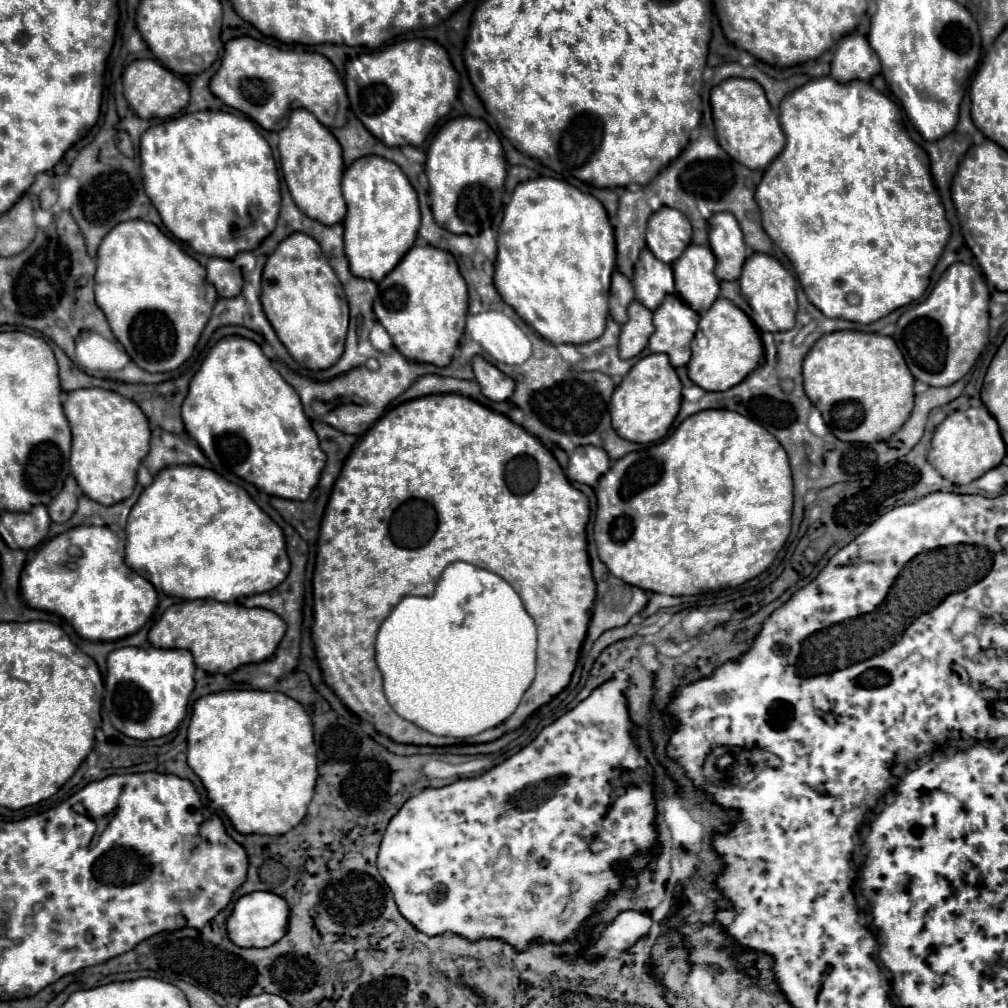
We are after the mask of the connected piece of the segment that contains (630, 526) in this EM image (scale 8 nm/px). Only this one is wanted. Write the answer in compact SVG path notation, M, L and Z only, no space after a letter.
M709 409L699 411L691 417L687 417L669 437L663 441L635 451L627 453L625 457L617 459L609 473L601 477L597 489L597 513L595 513L595 525L593 525L593 537L597 543L597 551L601 561L607 565L607 569L621 577L625 583L635 585L645 591L663 593L663 595L699 595L699 593L711 593L721 591L725 587L739 587L749 579L755 579L761 575L777 557L781 547L785 545L789 533L791 533L791 509L793 509L793 481L791 481L791 469L785 449L779 445L779 441L759 423L727 409Z

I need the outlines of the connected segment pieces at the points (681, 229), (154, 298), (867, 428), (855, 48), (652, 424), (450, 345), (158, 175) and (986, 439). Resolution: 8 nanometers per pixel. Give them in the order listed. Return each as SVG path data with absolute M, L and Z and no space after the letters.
M671 207L655 211L647 223L647 247L665 263L673 263L691 243L689 219Z
M123 221L105 235L97 251L95 301L135 365L163 373L191 357L217 301L205 275L205 267L153 223Z
M863 331L823 335L803 361L805 393L821 411L829 431L847 443L887 441L913 411L913 375L893 337Z
M849 33L835 45L835 55L831 61L831 77L835 81L869 81L879 73L879 69L879 57L873 53L863 35Z
M651 353L639 359L613 393L611 423L619 437L633 443L653 443L667 435L681 405L681 381L667 355Z
M415 245L379 283L379 297L373 311L405 359L447 367L465 329L467 285L451 253L431 245Z
M197 111L149 127L139 147L143 187L157 207L165 227L193 251L209 257L233 259L241 251L253 251L275 229L281 191L271 147L259 135L251 119L225 111Z
M969 407L965 411L953 411L935 429L933 439L931 439L931 451L929 451L929 463L941 473L941 477L945 477L951 483L959 483L959 485L979 479L985 471L997 467L1003 457L1005 457L1005 443L1001 441L1001 433L999 433L997 421L989 415L989 411L985 407Z

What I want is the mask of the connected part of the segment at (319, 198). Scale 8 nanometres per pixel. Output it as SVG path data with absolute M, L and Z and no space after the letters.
M295 109L289 115L287 127L279 131L279 155L285 183L297 207L307 217L323 225L341 223L347 211L345 199L341 195L341 175L345 165L341 157L341 145L333 133L307 109Z

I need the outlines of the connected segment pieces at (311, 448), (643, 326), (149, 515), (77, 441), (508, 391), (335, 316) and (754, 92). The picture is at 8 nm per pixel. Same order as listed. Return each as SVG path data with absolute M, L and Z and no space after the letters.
M231 335L217 341L203 365L189 383L189 393L181 405L181 417L185 431L197 441L205 457L219 473L233 473L267 495L275 495L291 501L305 501L319 481L325 467L325 453L319 447L319 439L303 413L303 405L295 389L277 373L263 349L245 337Z
M631 301L627 309L629 321L621 327L619 337L619 355L621 359L631 359L639 355L645 347L649 337L653 335L653 313L645 309L639 301Z
M169 467L145 487L127 519L125 563L163 593L179 599L211 599L233 603L241 595L275 589L289 573L283 531L257 507L247 491L211 469Z
M77 389L67 393L63 411L73 431L71 473L83 493L103 505L113 505L127 499L135 487L135 475L149 453L149 421L133 401L107 389Z
M473 357L473 373L481 391L491 401L507 401L515 391L515 381L501 373L495 365L485 361L483 357Z
M293 233L285 241L279 243L279 247L267 259L265 269L263 269L261 304L279 341L287 347L291 357L301 367L319 371L319 369L327 369L333 363L337 363L345 347L345 335L347 335L347 325L349 325L349 306L346 297L343 296L342 284L313 237L305 233Z
M725 79L723 83L715 85L710 94L710 105L715 125L716 138L737 163L765 171L767 165L781 153L785 147L785 135L779 125L777 115L771 111L765 91L757 81L751 79Z

